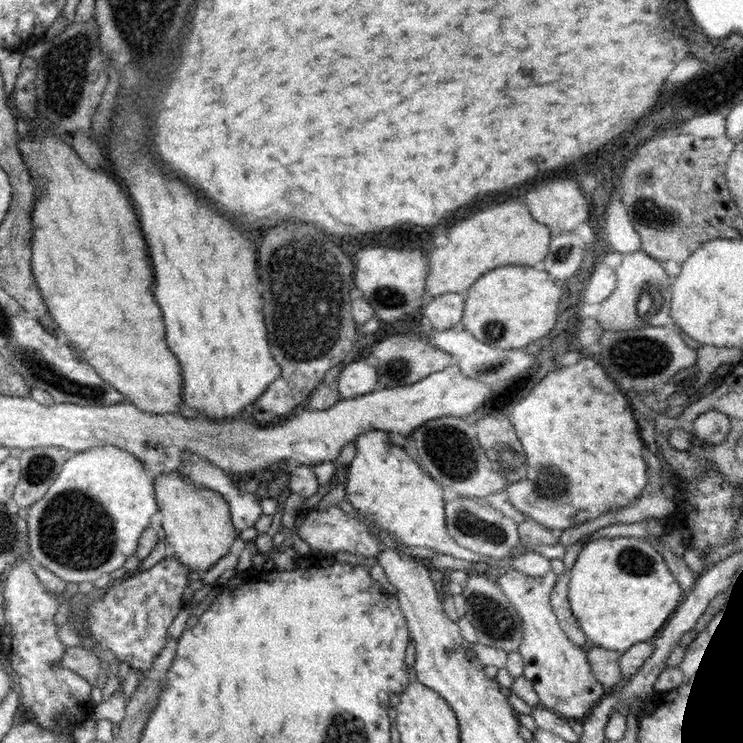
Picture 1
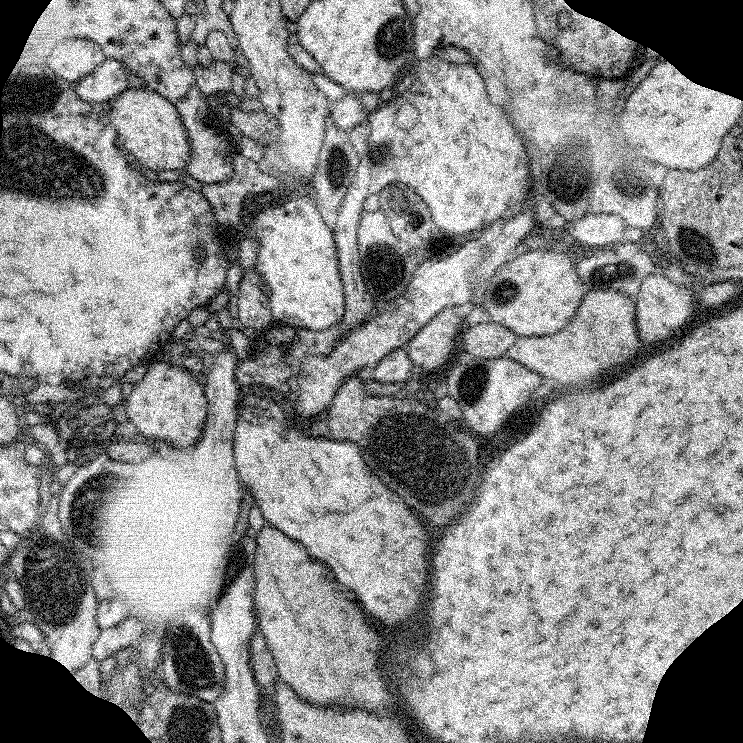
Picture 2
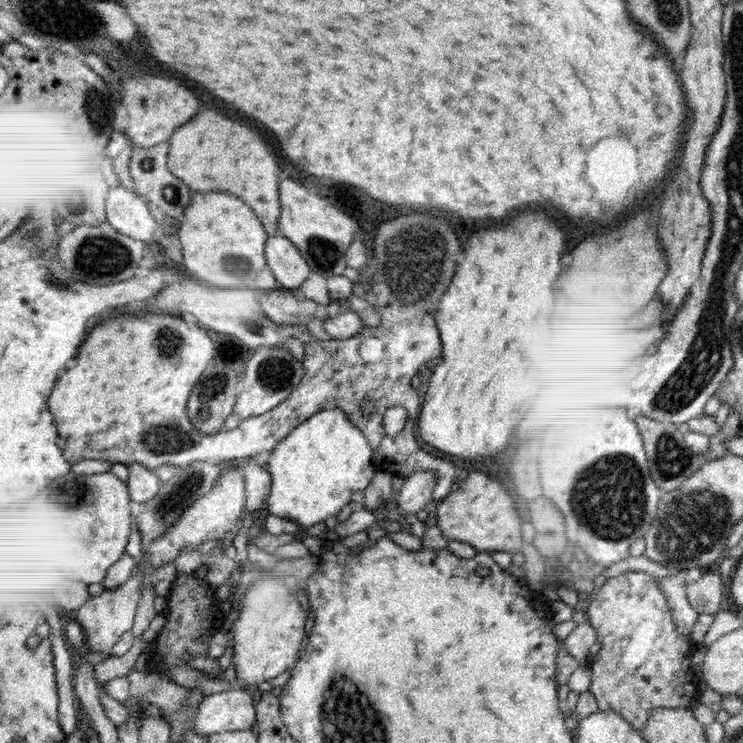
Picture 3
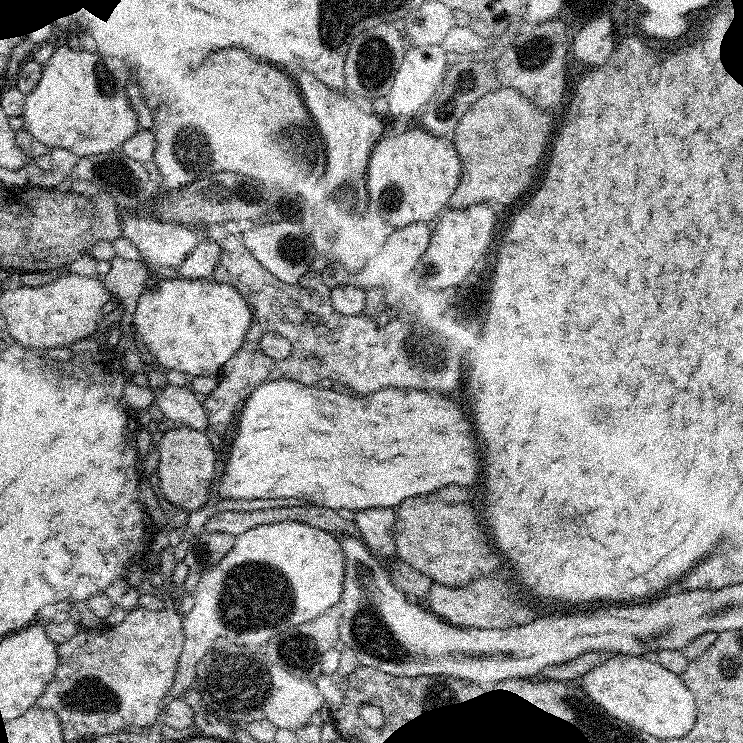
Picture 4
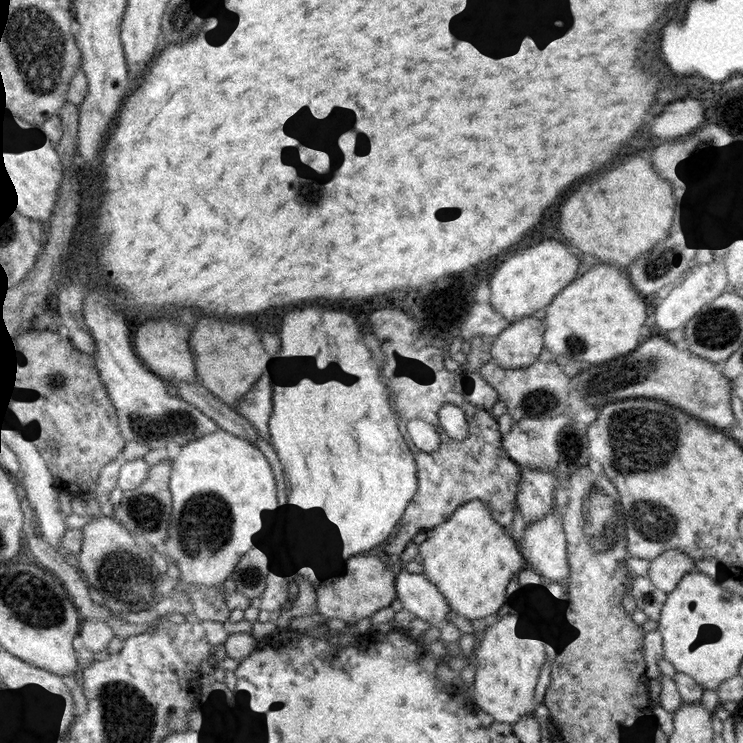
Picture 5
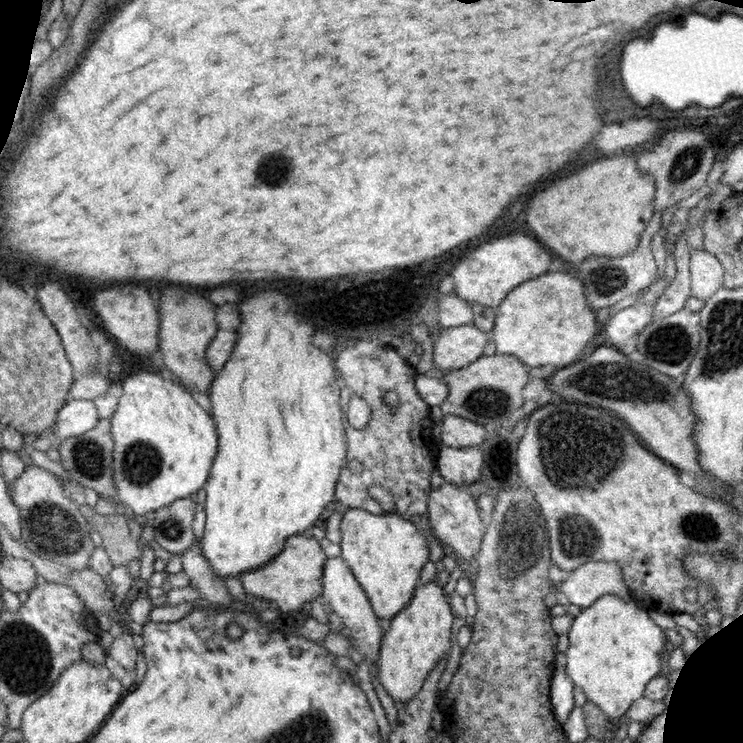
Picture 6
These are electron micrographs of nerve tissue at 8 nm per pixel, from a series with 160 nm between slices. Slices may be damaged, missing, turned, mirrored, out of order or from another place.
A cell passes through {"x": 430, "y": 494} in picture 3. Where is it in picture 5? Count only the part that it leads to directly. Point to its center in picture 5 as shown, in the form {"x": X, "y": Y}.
{"x": 415, "y": 593}

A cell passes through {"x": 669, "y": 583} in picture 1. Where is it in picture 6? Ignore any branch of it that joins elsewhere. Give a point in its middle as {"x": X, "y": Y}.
{"x": 613, "y": 649}

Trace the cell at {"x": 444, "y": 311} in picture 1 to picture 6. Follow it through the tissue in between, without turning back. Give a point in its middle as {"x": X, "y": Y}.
{"x": 455, "y": 347}

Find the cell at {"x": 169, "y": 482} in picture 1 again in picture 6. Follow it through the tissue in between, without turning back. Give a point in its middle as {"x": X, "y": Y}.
{"x": 294, "y": 577}

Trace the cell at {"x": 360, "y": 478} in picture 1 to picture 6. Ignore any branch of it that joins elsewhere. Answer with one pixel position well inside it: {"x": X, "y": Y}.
{"x": 386, "y": 552}

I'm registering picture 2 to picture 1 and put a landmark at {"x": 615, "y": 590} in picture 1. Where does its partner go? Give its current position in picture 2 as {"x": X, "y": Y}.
{"x": 361, "y": 40}

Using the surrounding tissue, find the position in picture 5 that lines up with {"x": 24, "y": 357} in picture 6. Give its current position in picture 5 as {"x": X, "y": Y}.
{"x": 80, "y": 421}

